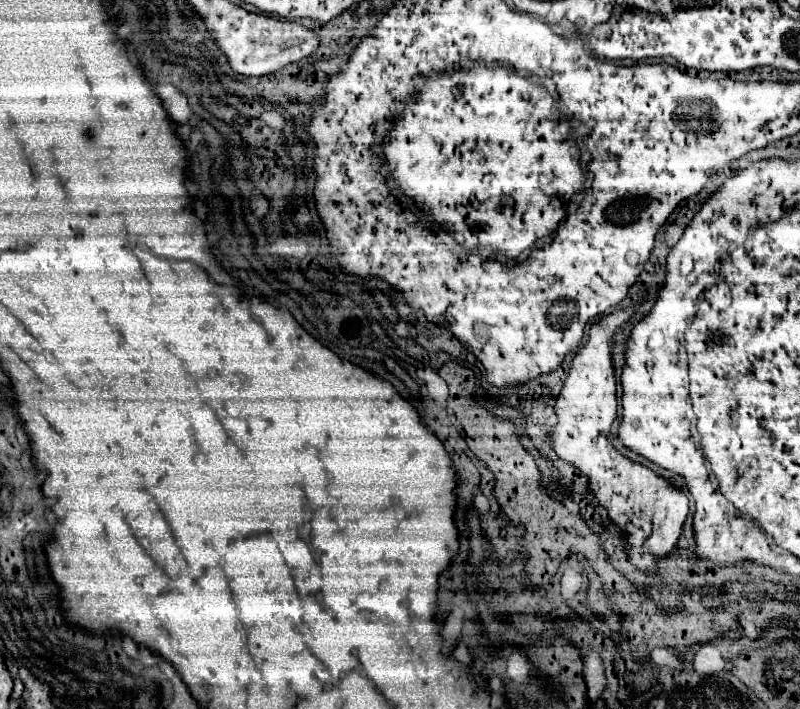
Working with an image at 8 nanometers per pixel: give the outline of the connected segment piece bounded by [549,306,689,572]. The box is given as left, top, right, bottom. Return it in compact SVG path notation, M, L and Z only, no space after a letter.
M633 306L591 326L587 340L575 352L569 374L555 400L557 424L551 428L551 448L561 460L575 466L587 476L587 488L607 510L611 524L625 534L625 554L641 572L657 572L655 560L667 558L681 536L687 518L689 500L683 492L671 488L655 472L641 464L633 464L611 446L607 434L617 414L615 404L615 372L611 364L611 336L629 320Z

